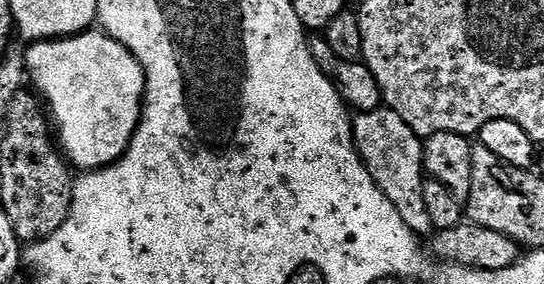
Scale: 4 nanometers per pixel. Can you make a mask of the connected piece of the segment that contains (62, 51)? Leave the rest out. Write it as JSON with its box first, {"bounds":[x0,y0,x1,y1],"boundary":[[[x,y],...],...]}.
{"bounds":[23,30,145,173],"boundary":[[[86,30],[76,36],[56,40],[39,40],[26,48],[29,49],[24,49],[23,55],[28,79],[31,84],[33,80],[32,87],[51,113],[55,136],[66,161],[74,169],[81,168],[77,170],[82,173],[114,164],[129,148],[137,124],[141,121],[141,106],[145,103],[145,71],[137,59],[120,42],[112,40],[101,30]]]}

